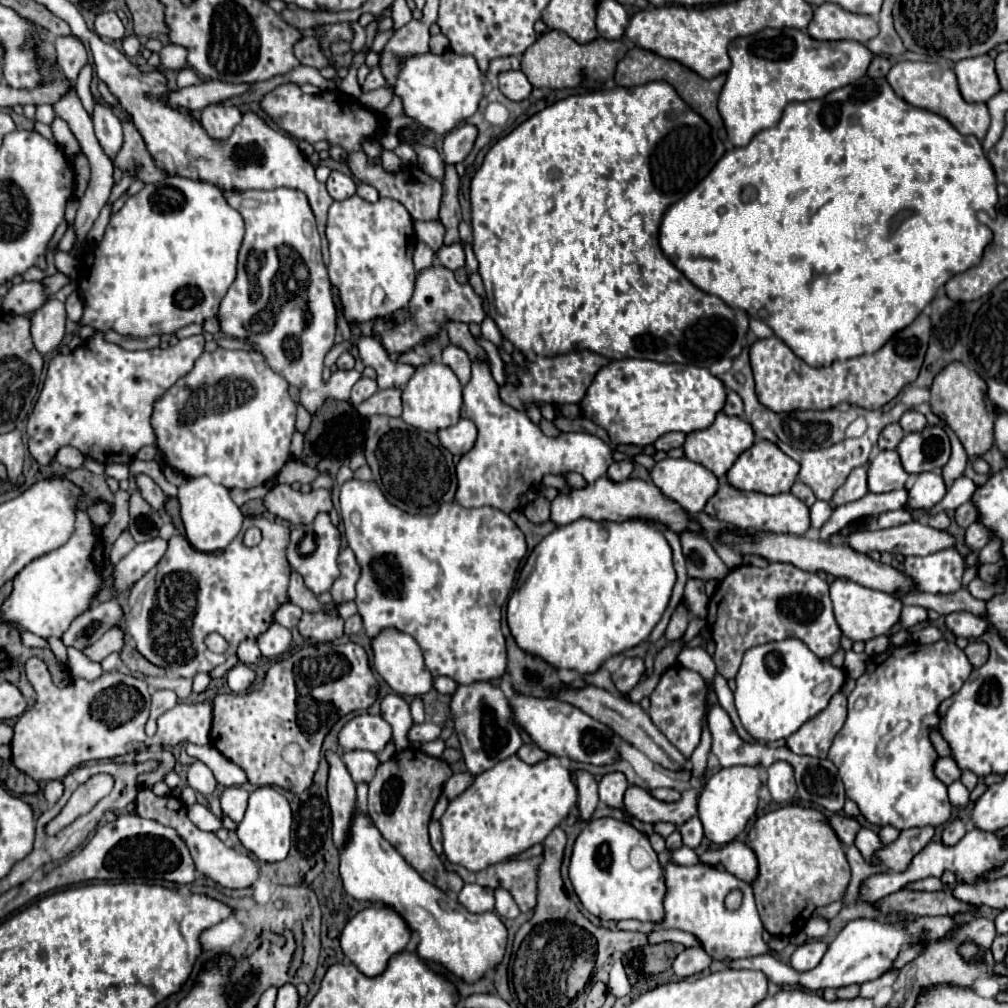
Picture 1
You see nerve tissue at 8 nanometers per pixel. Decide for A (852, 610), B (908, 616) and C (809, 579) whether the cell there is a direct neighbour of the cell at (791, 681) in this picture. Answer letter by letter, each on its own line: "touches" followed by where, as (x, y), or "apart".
A: apart
B: apart
C: touches (777, 641)

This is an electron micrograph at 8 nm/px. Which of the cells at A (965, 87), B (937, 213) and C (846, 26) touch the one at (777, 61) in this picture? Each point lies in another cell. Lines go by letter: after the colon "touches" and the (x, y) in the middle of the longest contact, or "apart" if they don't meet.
A: apart
B: touches (797, 101)
C: touches (833, 40)

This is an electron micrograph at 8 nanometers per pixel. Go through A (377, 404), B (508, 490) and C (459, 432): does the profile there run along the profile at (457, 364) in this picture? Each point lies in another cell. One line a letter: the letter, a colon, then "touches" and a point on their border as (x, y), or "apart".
A: apart
B: touches (470, 376)
C: apart

